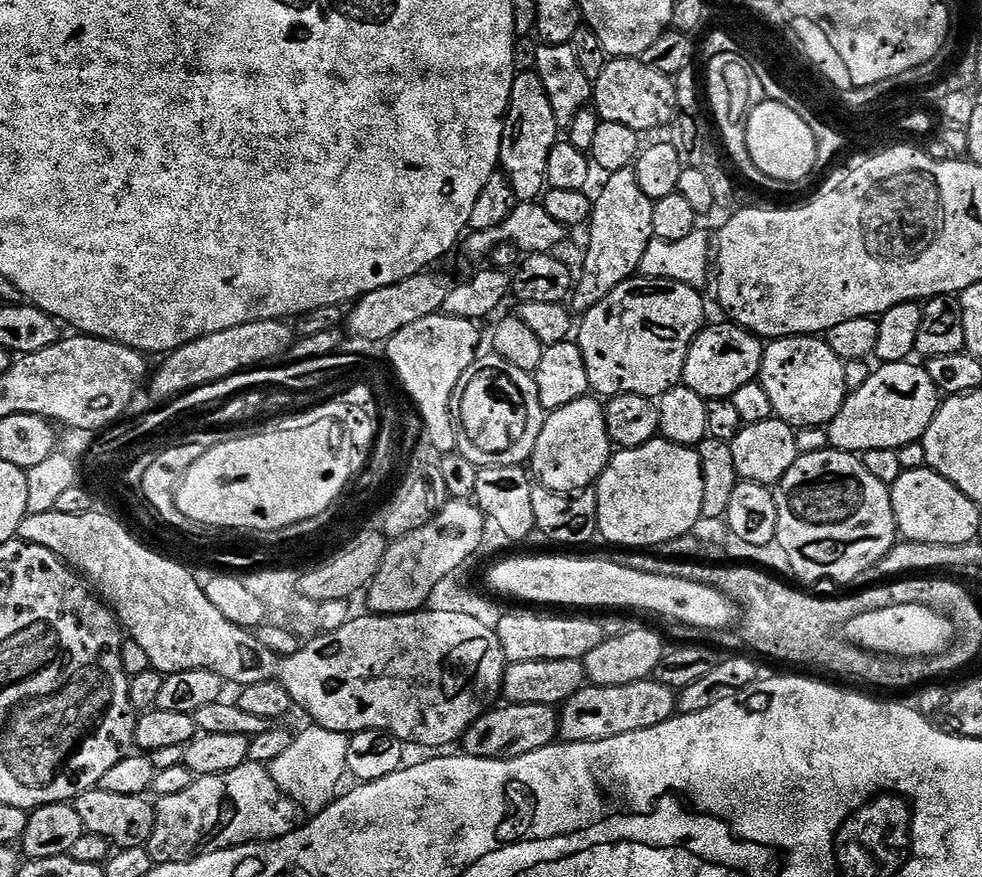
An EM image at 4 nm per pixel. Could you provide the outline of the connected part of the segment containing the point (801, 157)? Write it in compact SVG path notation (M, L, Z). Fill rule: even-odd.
M766 98L748 116L746 146L750 150L750 158L754 162L754 166L758 166L758 170L762 170L762 174L766 174L778 182L786 182L789 186L796 186L799 180L804 180L811 172L817 171L816 144L813 131L794 110L790 110L782 102Z

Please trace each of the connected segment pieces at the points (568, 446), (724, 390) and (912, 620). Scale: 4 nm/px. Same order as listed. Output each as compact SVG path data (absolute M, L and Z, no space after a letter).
M591 395L584 396L578 402L570 402L570 406L562 406L562 410L547 413L544 425L538 434L538 442L534 442L534 454L530 461L530 472L542 486L555 492L580 492L591 488L606 470L614 455L614 445L606 430L604 404Z
M723 322L701 328L694 338L684 363L683 384L703 400L726 400L742 386L753 383L760 375L765 341L740 327L739 324Z
M903 604L859 612L843 625L842 632L848 643L855 644L858 648L897 658L938 656L947 650L954 640L953 621L935 608L927 608L921 604Z

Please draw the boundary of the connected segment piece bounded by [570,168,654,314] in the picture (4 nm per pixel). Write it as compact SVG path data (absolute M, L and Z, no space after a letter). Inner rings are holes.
M624 168L620 172L612 173L603 195L594 204L590 223L587 225L588 244L584 248L584 262L578 269L578 279L574 284L574 291L570 297L570 308L573 313L589 312L602 298L610 295L622 282L631 280L637 275L642 262L642 254L646 254L646 246L654 239L654 201L642 194L642 186L638 186L636 174L632 168Z

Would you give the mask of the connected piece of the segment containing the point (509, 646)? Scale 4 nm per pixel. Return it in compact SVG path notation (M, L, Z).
M512 612L500 621L495 621L494 627L498 634L498 642L502 642L504 656L509 662L538 662L539 660L579 660L594 650L606 638L606 631L596 620L587 620L584 614L568 614L572 616L535 616L532 612Z

